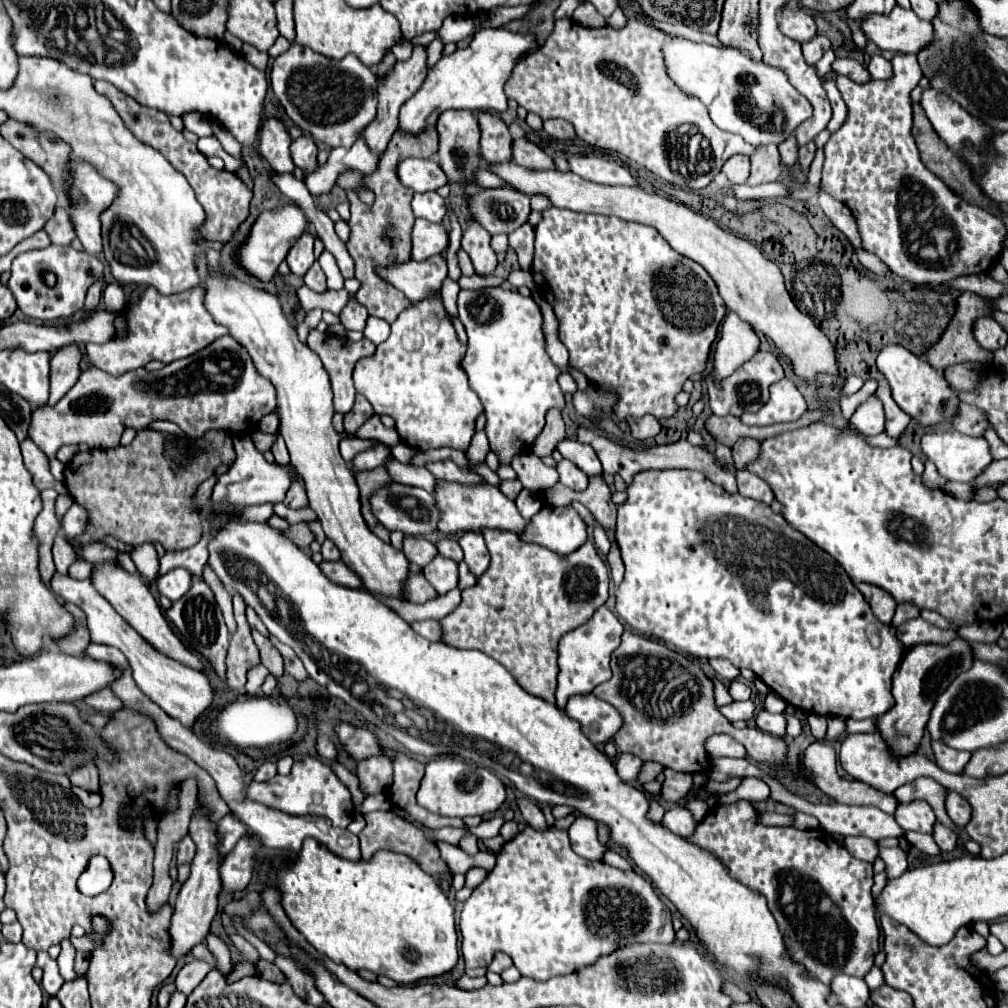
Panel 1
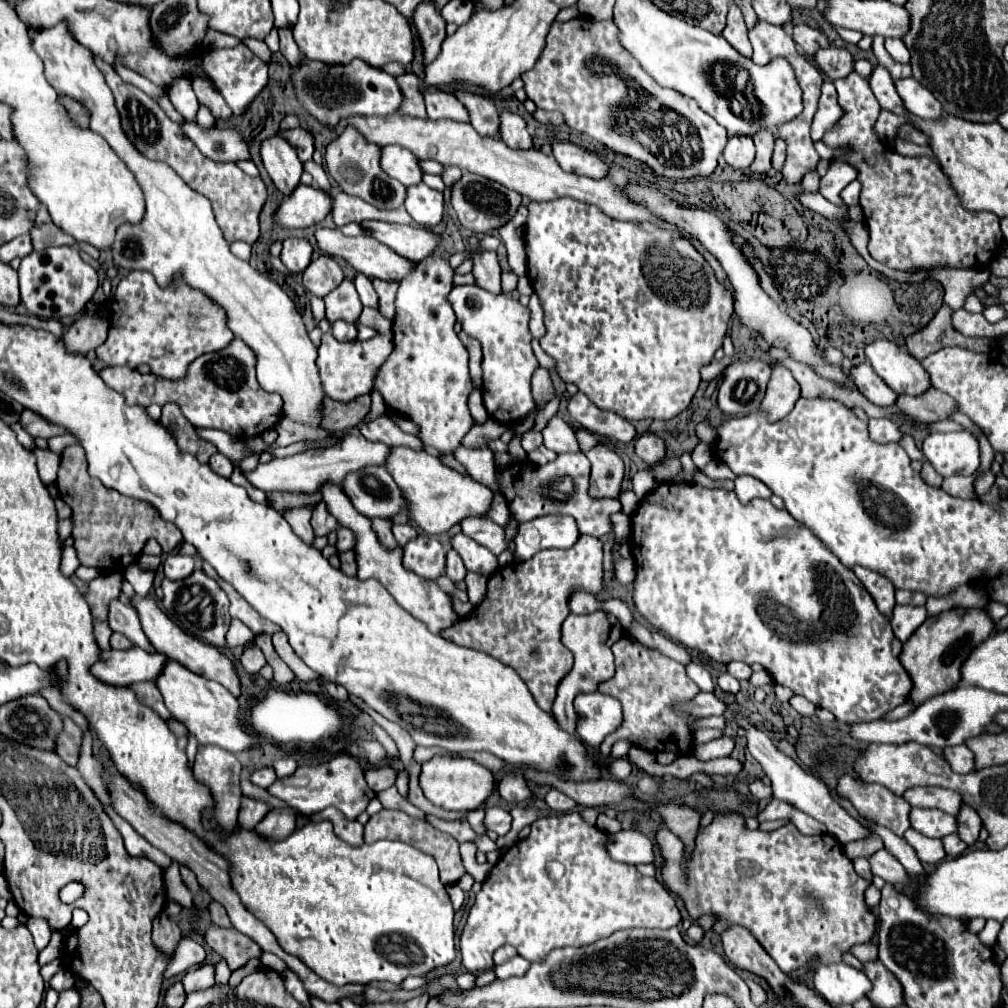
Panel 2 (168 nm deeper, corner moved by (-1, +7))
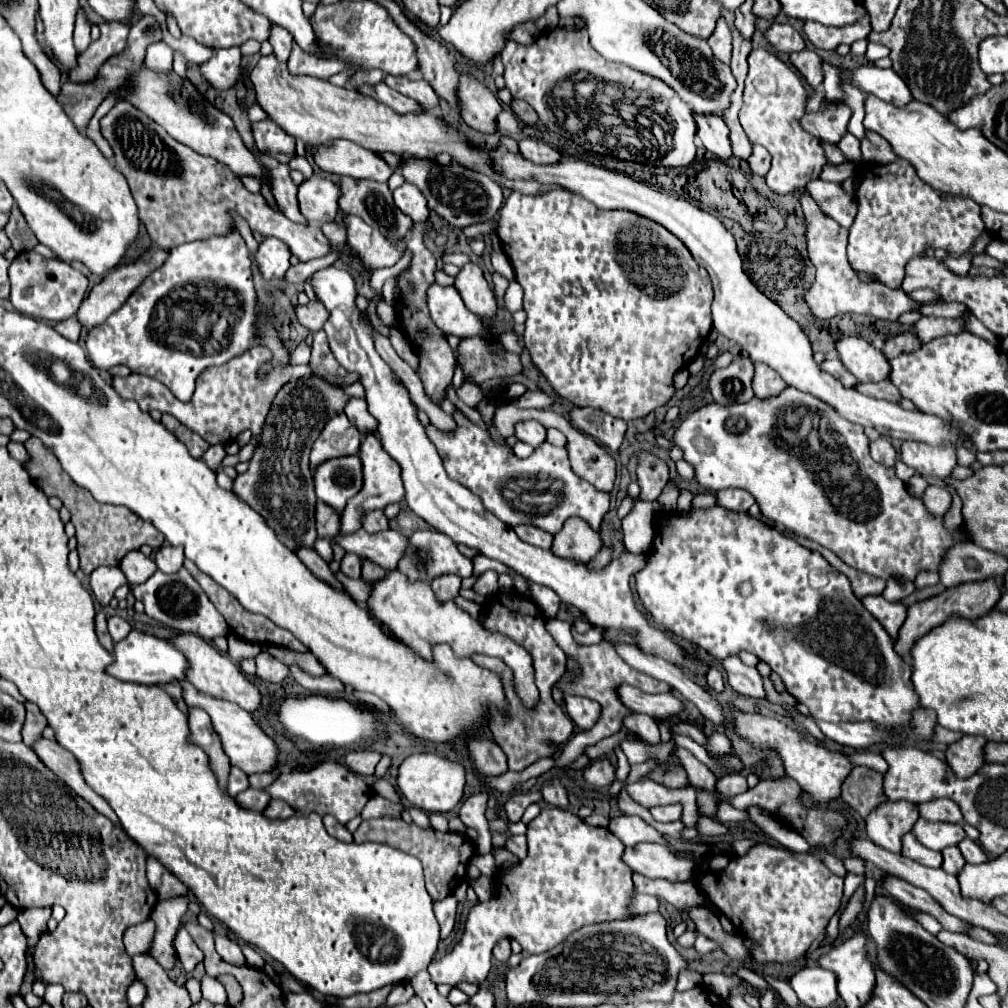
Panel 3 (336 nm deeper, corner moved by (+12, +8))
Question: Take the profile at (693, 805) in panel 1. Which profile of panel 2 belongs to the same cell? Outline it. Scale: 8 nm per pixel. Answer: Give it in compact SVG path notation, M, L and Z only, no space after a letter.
M667 803L667 805L658 805L654 807L665 823L671 825L671 831L675 835L681 835L685 841L685 855L691 856L691 851L695 847L695 837L697 834L697 825L701 821L701 813L689 805L677 805L677 803Z

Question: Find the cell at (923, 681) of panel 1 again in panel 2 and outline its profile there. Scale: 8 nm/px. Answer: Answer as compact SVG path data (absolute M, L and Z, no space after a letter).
M951 609L941 615L927 617L915 635L903 643L903 651L899 655L899 661L905 665L905 671L913 683L913 691L907 699L919 707L925 699L953 689L959 683L959 671L965 657L969 657L969 653L973 653L973 649L991 635L993 627L993 621L983 609Z

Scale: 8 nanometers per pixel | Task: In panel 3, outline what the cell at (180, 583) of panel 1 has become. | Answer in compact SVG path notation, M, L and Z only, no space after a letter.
M160 546L160 550L154 556L154 562L158 566L158 570L166 572L166 574L174 574L176 570L182 568L182 560L184 560L184 552L180 550L180 546Z

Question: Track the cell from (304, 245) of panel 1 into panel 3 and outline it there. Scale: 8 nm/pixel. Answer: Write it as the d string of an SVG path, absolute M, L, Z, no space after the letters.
M264 238L254 254L258 270L264 280L284 278L286 270L290 268L290 252L288 246L278 238Z

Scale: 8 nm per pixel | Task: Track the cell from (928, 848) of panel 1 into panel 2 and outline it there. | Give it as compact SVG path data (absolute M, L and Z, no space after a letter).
M909 829L909 831L905 831L905 841L915 849L915 853L917 853L917 857L923 861L923 863L927 863L927 865L937 865L937 863L941 863L943 859L945 859L945 851L943 851L943 845L941 845L941 841L939 839L929 839L929 837L925 837L925 835L921 835L919 831L915 831L915 829Z

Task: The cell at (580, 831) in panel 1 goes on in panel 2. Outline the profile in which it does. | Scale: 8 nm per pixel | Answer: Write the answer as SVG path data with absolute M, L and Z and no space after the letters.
M603 831L607 841L605 841L605 849L609 851L609 857L613 857L615 861L623 861L623 863L653 863L655 861L655 843L651 839L647 839L643 833L639 831L617 831L617 833L609 833Z

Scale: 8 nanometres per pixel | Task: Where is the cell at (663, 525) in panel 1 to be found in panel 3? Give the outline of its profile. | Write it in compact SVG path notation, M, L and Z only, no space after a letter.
M716 504L710 510L692 510L688 518L682 518L680 514L674 514L672 518L668 518L666 514L660 516L658 532L652 542L648 558L650 558L650 562L646 564L646 568L636 574L636 590L638 590L640 602L650 612L654 622L664 626L668 632L698 644L700 648L704 648L708 654L712 654L718 660L724 660L730 654L738 654L740 650L748 650L748 652L756 654L760 660L770 664L770 668L784 680L786 690L800 704L804 704L810 710L810 716L814 720L872 722L888 734L896 734L896 732L902 732L904 728L910 728L912 710L920 708L920 702L916 698L916 692L914 692L914 686L910 680L908 662L904 662L904 658L894 650L894 640L888 636L884 626L880 626L880 622L876 618L872 618L872 614L868 614L868 610L864 610L862 602L852 594L848 578L844 574L836 572L818 552L812 552L812 550L800 546L798 542L794 542L792 538L782 536L778 530L752 518L748 512L732 512L732 510L726 510Z

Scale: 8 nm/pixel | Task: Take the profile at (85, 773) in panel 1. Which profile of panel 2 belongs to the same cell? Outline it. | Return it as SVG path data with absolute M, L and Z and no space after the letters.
M67 717L65 719L65 731L57 739L57 755L71 767L75 767L79 761L81 741L83 741L81 729Z

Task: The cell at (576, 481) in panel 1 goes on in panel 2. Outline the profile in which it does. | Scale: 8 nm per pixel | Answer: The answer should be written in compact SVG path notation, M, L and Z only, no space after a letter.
M563 453L553 463L543 467L531 463L515 463L511 467L499 467L497 477L505 499L509 503L509 511L515 515L519 523L531 521L541 515L561 513L573 515L577 519L579 531L583 535L601 537L611 531L609 515L621 511L619 499L591 499L587 493L589 487L589 461L583 453Z

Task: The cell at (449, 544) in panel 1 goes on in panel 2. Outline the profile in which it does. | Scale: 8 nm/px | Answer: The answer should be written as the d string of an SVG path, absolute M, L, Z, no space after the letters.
M449 549L447 551L447 567L445 567L445 575L451 579L451 581L461 581L465 577L467 569L465 565L461 563L461 557L457 555L457 551Z

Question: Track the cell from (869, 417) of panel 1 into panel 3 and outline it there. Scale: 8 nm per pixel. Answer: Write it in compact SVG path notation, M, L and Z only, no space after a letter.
M880 436L878 440L870 442L870 452L872 452L872 458L876 462L880 462L882 466L888 466L888 468L894 468L896 464L896 450L892 446L892 442L884 436Z

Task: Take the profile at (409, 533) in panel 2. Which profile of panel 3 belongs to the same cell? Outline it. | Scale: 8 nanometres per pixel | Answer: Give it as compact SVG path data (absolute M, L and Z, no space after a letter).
M372 510L364 514L362 518L362 528L368 532L378 532L378 530L388 530L388 518L384 516L382 510Z

